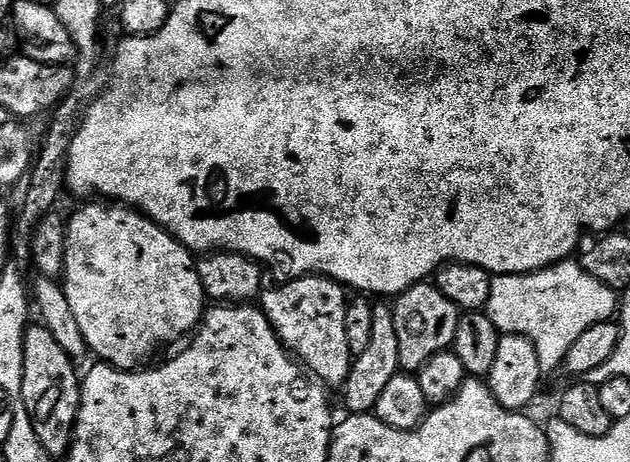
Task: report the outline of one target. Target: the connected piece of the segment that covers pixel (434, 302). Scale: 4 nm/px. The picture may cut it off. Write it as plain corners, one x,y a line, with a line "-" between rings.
433,282
412,285
392,303
396,321
396,342
400,344
400,368
406,373
417,373
436,353
451,350
463,312

